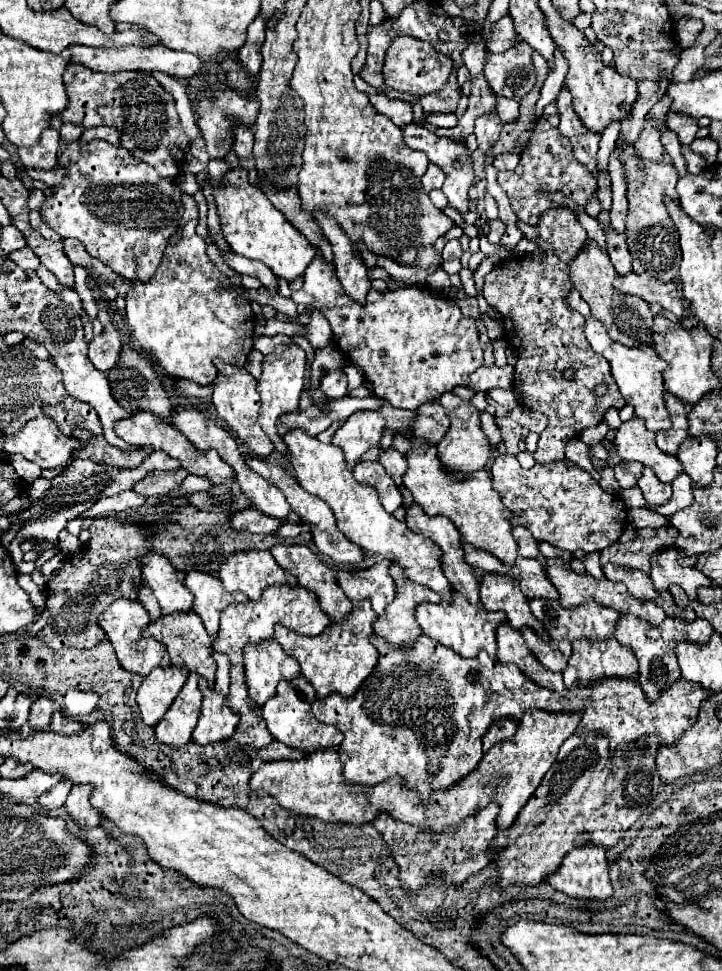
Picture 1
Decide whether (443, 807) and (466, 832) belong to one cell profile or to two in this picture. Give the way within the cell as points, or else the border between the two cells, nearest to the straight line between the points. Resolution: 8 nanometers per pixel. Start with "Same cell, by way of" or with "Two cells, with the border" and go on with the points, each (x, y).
Two cells, with the border (407, 823), (421, 827), (430, 827), (435, 833), (440, 833), (448, 826), (462, 823), (468, 816), (480, 810), (481, 807), (493, 803)

